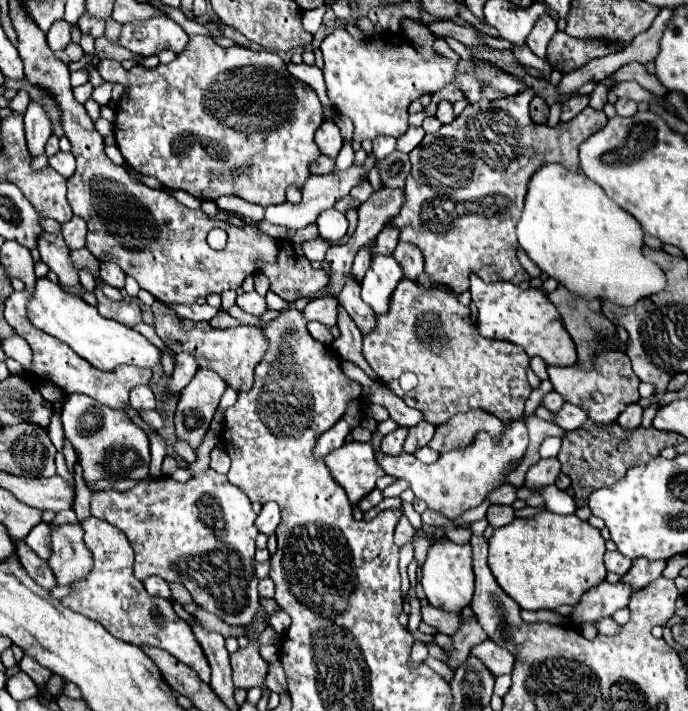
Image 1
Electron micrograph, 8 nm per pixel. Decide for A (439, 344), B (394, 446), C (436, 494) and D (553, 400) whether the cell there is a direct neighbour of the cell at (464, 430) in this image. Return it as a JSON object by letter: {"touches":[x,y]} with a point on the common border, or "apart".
{"A":{"touches":[471,409]},"B":"apart","C":{"touches":[475,436]},"D":"apart"}

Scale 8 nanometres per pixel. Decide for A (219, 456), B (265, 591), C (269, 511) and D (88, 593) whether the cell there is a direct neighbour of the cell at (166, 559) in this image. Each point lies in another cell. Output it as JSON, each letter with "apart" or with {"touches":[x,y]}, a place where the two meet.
{"A":{"touches":[217,471]},"B":{"touches":[257,591]},"C":{"touches":[256,525]},"D":{"touches":[126,539]}}

